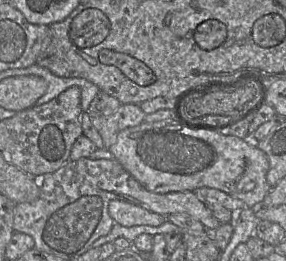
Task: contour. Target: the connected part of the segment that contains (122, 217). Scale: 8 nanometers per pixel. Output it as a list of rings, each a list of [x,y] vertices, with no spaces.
[[[112,200],[108,205],[108,212],[115,223],[124,227],[140,225],[160,226],[167,217],[146,210],[140,206],[122,200]]]

